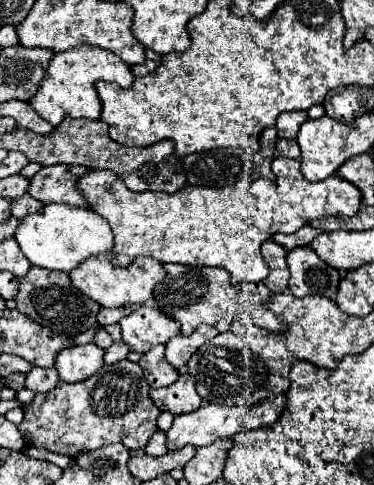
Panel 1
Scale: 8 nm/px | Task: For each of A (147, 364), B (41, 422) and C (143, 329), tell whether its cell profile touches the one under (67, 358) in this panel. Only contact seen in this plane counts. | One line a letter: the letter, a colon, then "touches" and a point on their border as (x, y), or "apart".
A: apart
B: touches (82, 380)
C: apart

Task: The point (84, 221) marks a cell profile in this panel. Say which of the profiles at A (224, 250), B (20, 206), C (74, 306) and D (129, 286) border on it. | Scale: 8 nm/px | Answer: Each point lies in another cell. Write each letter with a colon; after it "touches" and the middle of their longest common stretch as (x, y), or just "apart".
A: touches (109, 226)
B: touches (34, 212)
C: touches (49, 269)
D: touches (90, 258)

